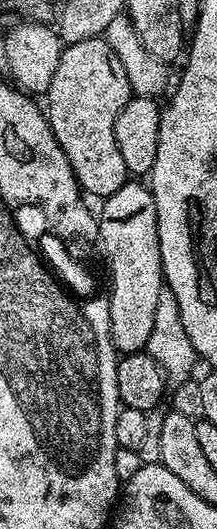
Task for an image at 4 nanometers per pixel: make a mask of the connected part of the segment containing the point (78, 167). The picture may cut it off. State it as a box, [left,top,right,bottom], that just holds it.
[45,36,132,197]

